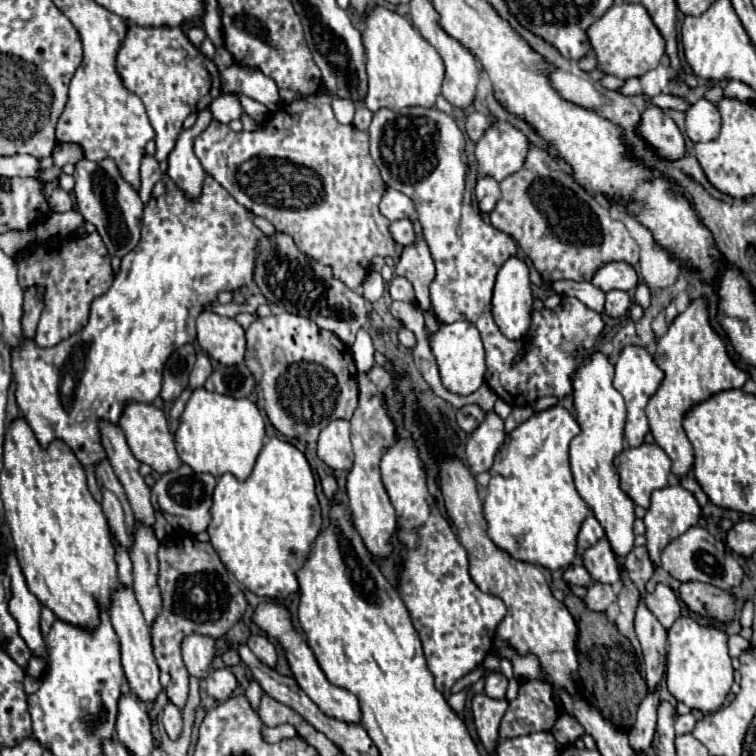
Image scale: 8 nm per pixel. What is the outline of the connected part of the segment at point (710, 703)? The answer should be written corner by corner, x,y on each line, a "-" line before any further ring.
680,616
668,630
666,684
670,694
688,708
700,712
718,710
734,684
732,658
728,656
728,636
716,626
702,626
690,616

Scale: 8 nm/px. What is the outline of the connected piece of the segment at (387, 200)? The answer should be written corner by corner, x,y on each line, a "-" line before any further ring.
386,188
382,200
380,200
380,214
386,216
390,222
394,220
402,220
402,218
412,218
412,214
416,214
414,206
412,206
412,200
394,190
394,188

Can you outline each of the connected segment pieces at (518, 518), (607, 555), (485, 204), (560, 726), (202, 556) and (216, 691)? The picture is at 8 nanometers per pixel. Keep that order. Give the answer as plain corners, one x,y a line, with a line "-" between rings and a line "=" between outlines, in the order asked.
564,406
540,410
508,434
508,440
498,452
494,466
490,468
492,478
484,500
484,518
488,522
488,536
496,546
508,550
518,560
538,562
550,570
560,570
574,560
576,534
584,518
588,516
588,506
576,492
568,462
568,444
576,434
580,434
576,416
568,412
=
602,538
594,546
590,546
582,554
582,560
584,560
584,566
590,572
594,582
614,584
614,582
620,580
620,570
618,570
616,556
612,554
612,548
610,548
606,538
=
478,176
478,180
476,180
476,198
478,198
480,210
484,214
488,214
500,198
500,184
492,176
=
562,714
552,728
552,734
560,746
572,746
576,740
580,740
584,736
584,728
576,722
576,718
=
176,530
160,544
158,560
160,560
158,586
162,592
164,610
156,620
156,626
152,626
152,646
160,670
166,670
172,676
166,688
168,698
174,706
182,710
188,700
188,672
180,654
182,638
192,632
208,634
214,638
224,636
228,628
232,628
240,620
248,604
244,592
226,572
224,564
220,562
210,542
206,544
198,542
196,536
=
220,668
220,670
212,670
204,680
204,684
206,684
208,696
212,696
218,702
224,702
232,696
236,688
236,678
228,668

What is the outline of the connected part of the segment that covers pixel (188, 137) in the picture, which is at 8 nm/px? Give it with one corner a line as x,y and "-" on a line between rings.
210,108
200,110
196,124
190,130
182,130
172,154
168,154
168,172
166,174
184,192
184,196
188,200
196,200
202,194
202,186
204,186
204,178
206,178
206,172
204,172
200,160
192,152
192,142
210,122
212,122

